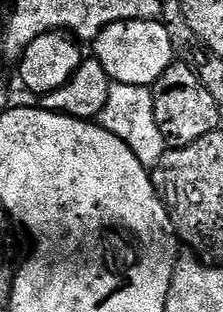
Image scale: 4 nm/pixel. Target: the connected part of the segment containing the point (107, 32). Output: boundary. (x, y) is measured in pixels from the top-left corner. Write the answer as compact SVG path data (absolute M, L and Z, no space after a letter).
M163 20L154 21L119 21L110 23L110 27L103 29L91 42L90 49L93 49L94 59L106 67L106 75L117 85L147 85L154 84L158 78L174 64L174 49L172 53L172 33L163 25Z

